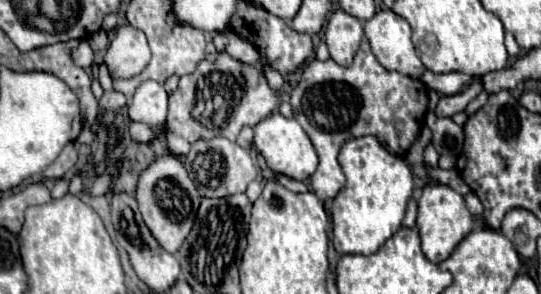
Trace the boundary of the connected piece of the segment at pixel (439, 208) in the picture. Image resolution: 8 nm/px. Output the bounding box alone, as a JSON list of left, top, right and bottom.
[416,184,474,264]

